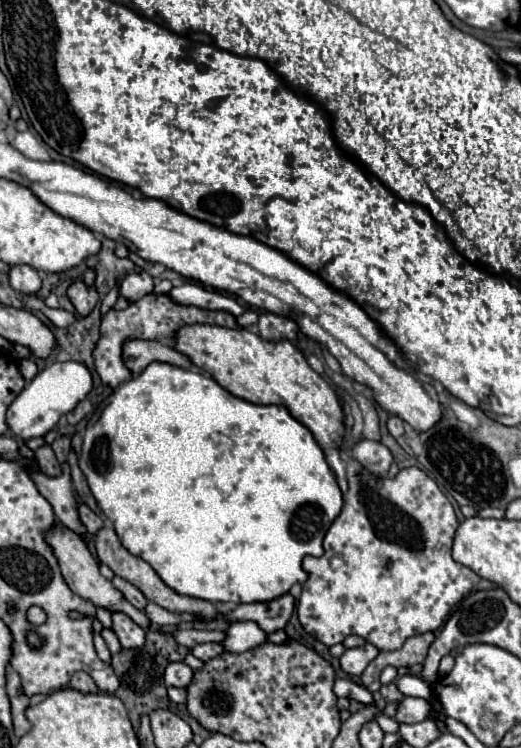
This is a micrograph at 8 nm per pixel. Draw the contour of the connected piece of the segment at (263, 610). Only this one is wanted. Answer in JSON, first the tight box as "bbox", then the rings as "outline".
{"bbox":[225,593,295,633],"outline":[[[285,593],[273,601],[265,603],[241,603],[237,609],[227,611],[225,619],[229,621],[255,621],[263,631],[273,633],[287,625],[293,613],[295,599],[293,595]]]}

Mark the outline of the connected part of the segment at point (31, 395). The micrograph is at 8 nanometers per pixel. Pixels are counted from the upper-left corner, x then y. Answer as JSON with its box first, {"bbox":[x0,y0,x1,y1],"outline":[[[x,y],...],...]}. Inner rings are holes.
{"bbox":[7,361,93,441],"outline":[[[79,361],[51,363],[41,373],[37,373],[37,377],[29,383],[29,387],[25,387],[17,395],[17,399],[9,405],[7,425],[9,425],[11,433],[23,441],[43,437],[47,431],[51,431],[57,425],[57,421],[63,413],[73,411],[75,405],[87,397],[91,387],[93,387],[91,373],[83,363],[79,363]]]}

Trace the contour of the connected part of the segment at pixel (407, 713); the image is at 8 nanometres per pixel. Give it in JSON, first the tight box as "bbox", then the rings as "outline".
{"bbox":[395,697,429,723],"outline":[[[403,697],[397,705],[395,721],[397,723],[419,723],[429,717],[429,703],[417,697]]]}

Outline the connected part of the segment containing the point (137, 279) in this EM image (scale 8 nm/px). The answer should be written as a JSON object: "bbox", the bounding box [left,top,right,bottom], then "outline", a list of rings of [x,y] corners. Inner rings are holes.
{"bbox":[119,271,153,303],"outline":[[[133,271],[133,273],[129,273],[121,281],[121,285],[119,285],[121,297],[125,297],[131,303],[141,299],[143,295],[147,295],[151,291],[153,291],[153,279],[145,271]]]}

